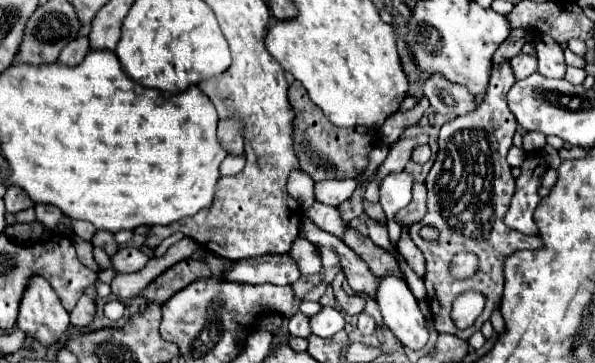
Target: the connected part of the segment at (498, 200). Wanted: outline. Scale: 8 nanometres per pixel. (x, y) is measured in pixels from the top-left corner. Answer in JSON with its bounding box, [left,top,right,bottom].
[410,63,542,339]

